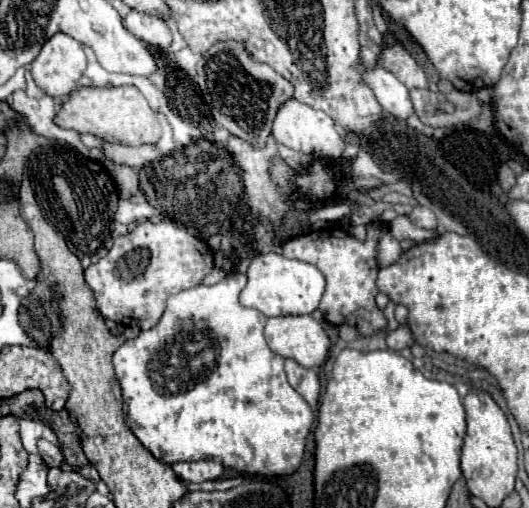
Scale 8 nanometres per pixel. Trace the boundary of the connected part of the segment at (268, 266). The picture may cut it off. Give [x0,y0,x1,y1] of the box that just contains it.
[239,252,325,316]

